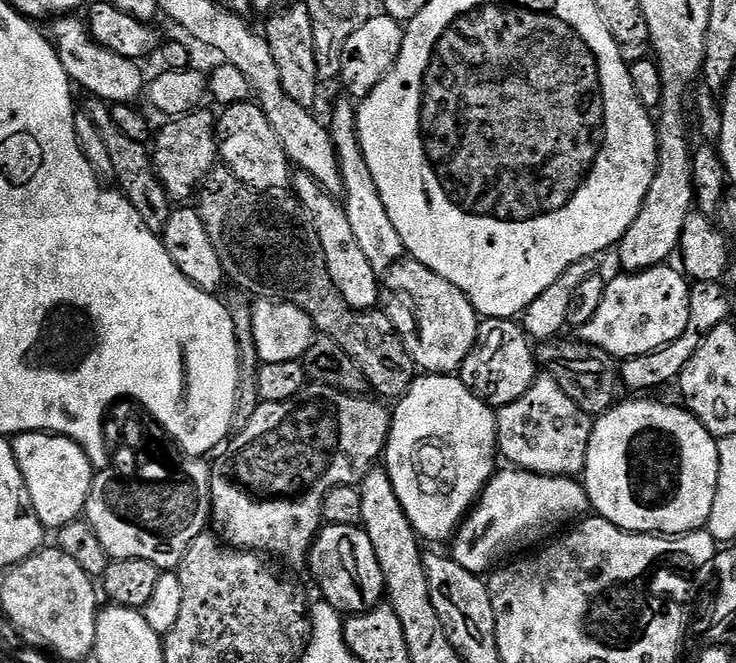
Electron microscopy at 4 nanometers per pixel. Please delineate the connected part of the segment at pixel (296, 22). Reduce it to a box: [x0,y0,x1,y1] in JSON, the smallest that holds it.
[262,2,322,110]

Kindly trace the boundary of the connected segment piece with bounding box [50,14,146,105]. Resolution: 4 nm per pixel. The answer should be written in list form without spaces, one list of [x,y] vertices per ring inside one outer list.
[[[72,14],[57,19],[56,24],[50,31],[51,39],[62,66],[66,70],[69,80],[73,85],[85,88],[89,97],[103,100],[109,105],[113,104],[136,104],[145,95],[146,79],[139,63],[134,60],[127,60],[102,46],[89,34],[87,23],[83,19],[75,20],[77,17]]]

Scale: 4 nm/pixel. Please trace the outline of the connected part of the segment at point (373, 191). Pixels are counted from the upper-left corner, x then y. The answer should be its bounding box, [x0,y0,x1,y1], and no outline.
[330,103,406,274]

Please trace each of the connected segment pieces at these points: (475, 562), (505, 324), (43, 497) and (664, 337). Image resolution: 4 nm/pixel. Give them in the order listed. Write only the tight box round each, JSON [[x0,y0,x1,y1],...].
[[450,466,590,574],[458,319,538,410],[12,432,94,530],[578,267,692,362]]

